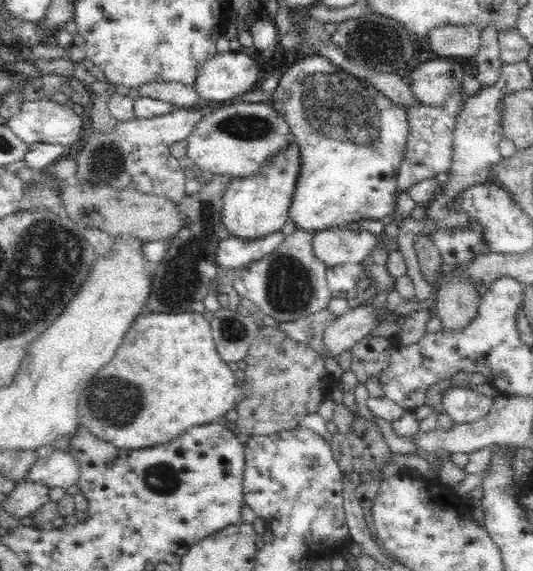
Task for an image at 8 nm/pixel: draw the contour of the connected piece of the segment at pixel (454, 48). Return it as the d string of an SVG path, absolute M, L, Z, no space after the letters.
M442 25L428 39L430 49L439 57L475 57L480 50L481 31L475 26Z

